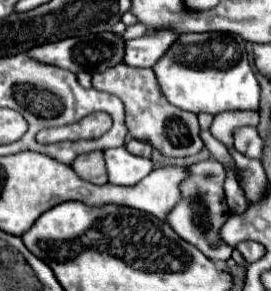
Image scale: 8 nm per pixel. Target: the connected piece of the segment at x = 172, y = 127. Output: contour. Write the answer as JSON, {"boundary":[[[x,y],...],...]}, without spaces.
{"boundary":[[[130,65],[112,67],[108,71],[94,73],[92,85],[98,91],[116,95],[126,107],[128,133],[138,141],[150,143],[164,157],[188,157],[188,155],[196,155],[202,151],[204,143],[198,135],[200,127],[198,127],[196,115],[182,111],[174,107],[172,103],[166,103],[166,97],[162,97],[158,79],[152,69],[140,69],[140,67],[130,67]]]}

